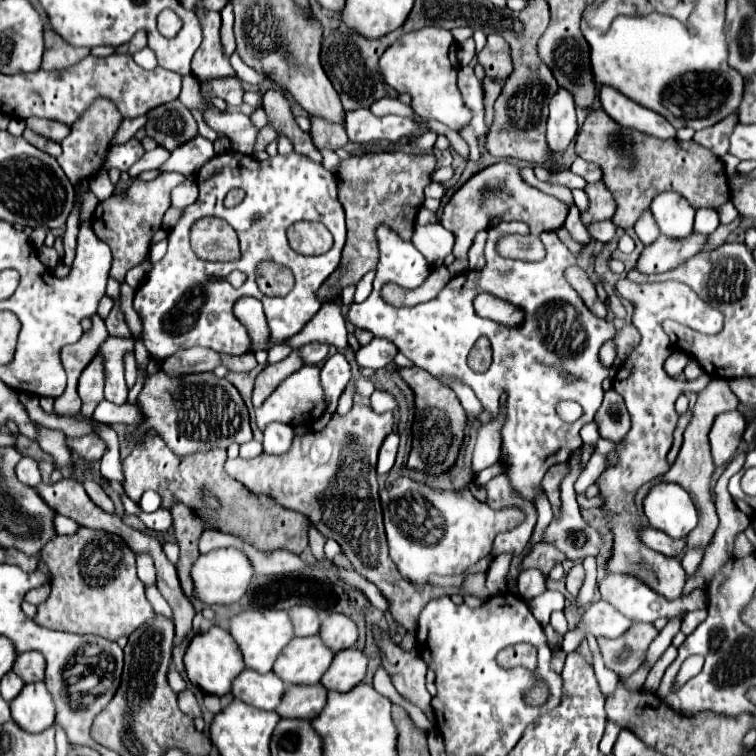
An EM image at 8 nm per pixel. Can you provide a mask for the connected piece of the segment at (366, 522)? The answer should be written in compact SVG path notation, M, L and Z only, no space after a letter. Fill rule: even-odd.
M355 404L351 408L351 412L345 416L333 414L329 424L321 432L307 432L303 436L295 436L295 440L291 442L291 448L285 454L279 454L279 456L259 454L257 458L251 458L251 460L233 458L233 460L227 460L225 468L231 478L241 482L253 494L269 496L269 498L277 500L279 506L305 514L311 520L311 524L325 538L333 538L343 548L343 554L347 556L351 566L361 576L365 576L369 582L373 582L379 588L379 592L387 598L389 612L393 614L395 622L403 624L407 628L407 632L413 632L417 628L417 618L419 618L421 608L433 598L451 596L451 588L431 588L429 586L425 592L417 592L411 586L411 582L403 580L403 576L397 572L397 566L391 562L391 558L387 554L387 540L385 540L385 530L383 530L375 466L377 466L379 448L381 448L385 436L393 430L393 426L395 426L393 412L377 414L371 406Z

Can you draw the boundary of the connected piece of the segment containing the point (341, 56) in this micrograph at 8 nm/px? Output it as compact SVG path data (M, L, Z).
M353 30L345 32L333 32L329 36L323 36L321 40L321 64L341 96L345 112L357 110L357 108L369 108L375 100L389 96L389 86L383 82L379 72L379 58L381 54L391 46L391 34L381 38L365 38Z

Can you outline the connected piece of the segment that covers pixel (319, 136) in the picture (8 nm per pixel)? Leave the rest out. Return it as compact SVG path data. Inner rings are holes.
M311 118L311 136L317 148L327 148L327 150L337 150L349 144L345 128L337 124L327 124L321 118Z

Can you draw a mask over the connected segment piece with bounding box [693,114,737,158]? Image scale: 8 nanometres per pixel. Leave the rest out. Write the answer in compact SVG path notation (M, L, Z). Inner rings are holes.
M733 114L727 120L721 120L719 124L711 126L711 128L705 128L705 130L695 132L693 138L721 158L729 150L729 136L731 136L731 130L733 130L735 124L737 124L737 116Z

